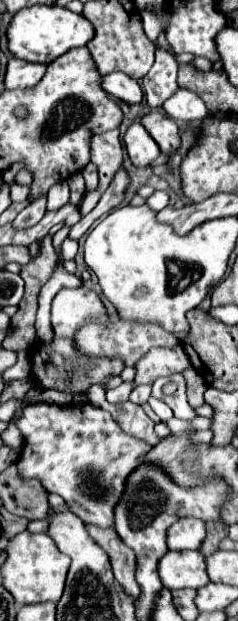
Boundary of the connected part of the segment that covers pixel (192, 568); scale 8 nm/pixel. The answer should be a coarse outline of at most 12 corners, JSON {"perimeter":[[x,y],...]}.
{"perimeter":[[198,550],[166,552],[158,576],[168,590],[210,582]]}

